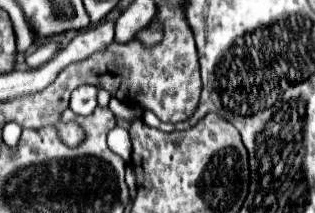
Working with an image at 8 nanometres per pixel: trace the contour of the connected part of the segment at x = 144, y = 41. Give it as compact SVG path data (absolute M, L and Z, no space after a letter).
M153 17L151 23L147 23L143 29L137 31L135 39L141 41L141 45L145 45L145 47L153 47L153 45L157 45L157 43L163 39L163 25L159 23L157 17Z

